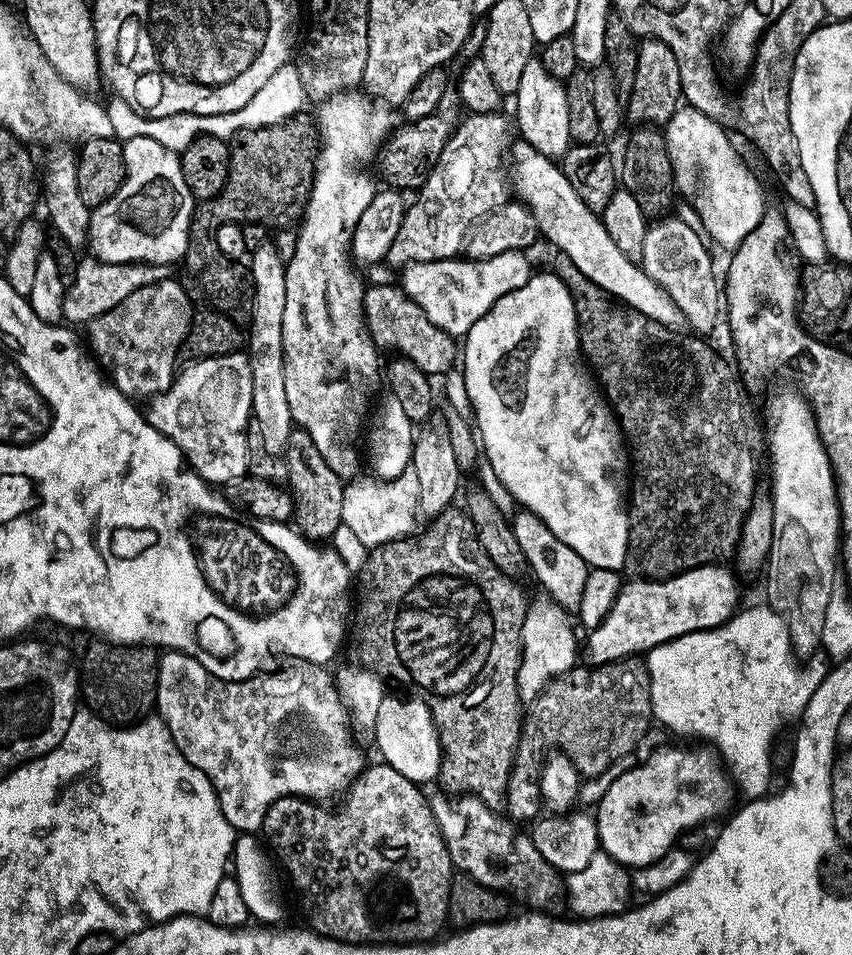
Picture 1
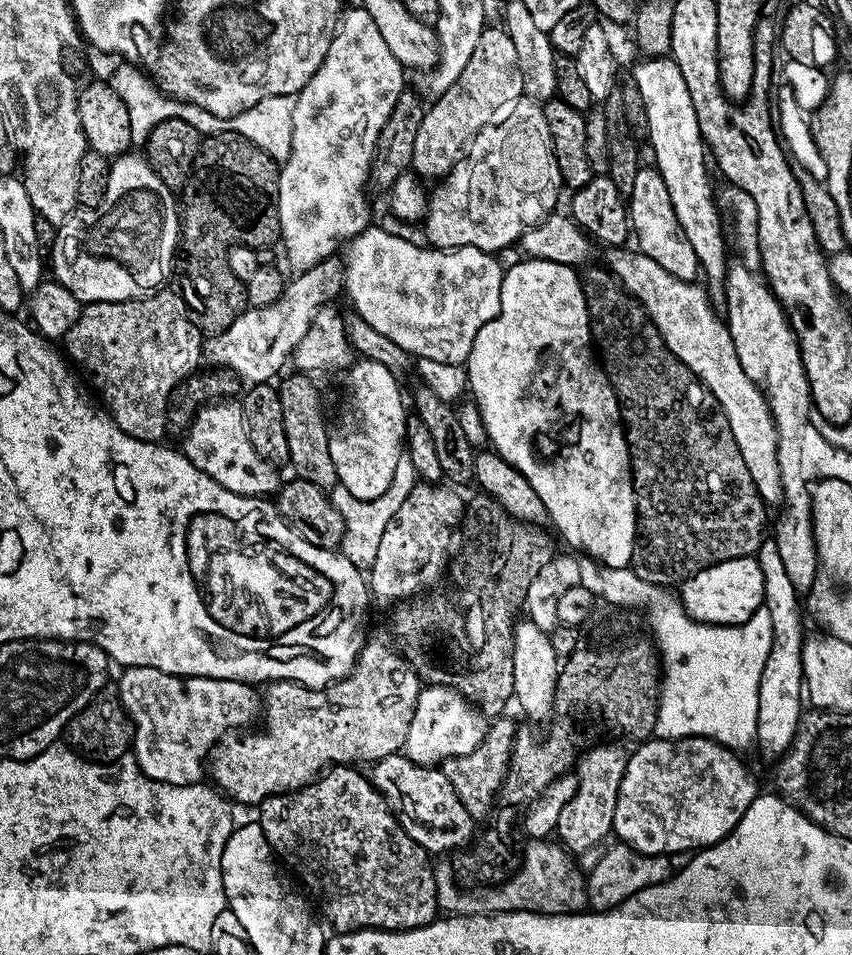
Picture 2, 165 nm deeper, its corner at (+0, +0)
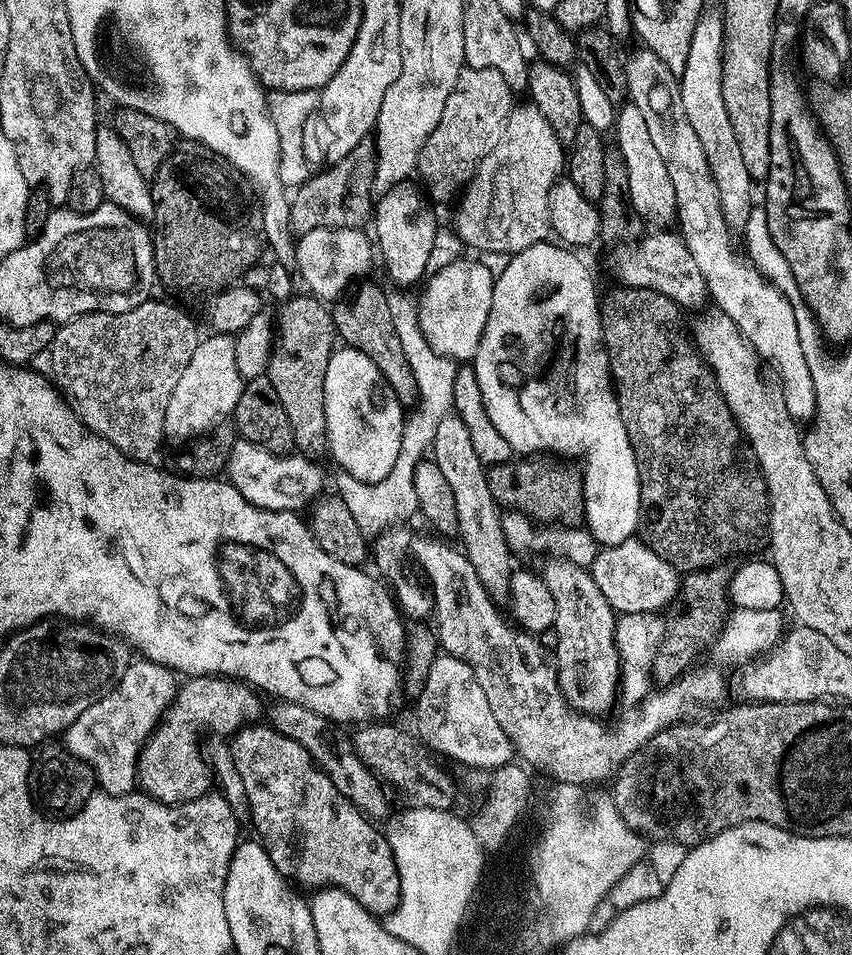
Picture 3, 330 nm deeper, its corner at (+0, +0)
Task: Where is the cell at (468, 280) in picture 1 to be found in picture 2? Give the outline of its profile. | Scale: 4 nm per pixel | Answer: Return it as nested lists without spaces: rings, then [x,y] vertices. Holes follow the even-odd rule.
[[[369,226],[347,241],[348,261],[342,264],[342,288],[348,291],[348,300],[353,304],[355,315],[396,342],[413,358],[441,366],[463,365],[474,346],[478,330],[493,320],[500,309],[500,291],[505,271],[495,255],[477,248],[454,248],[445,250],[411,244],[384,228]]]

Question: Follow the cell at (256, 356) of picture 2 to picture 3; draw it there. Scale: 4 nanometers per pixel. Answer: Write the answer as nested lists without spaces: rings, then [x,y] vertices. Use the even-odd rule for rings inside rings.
[[[213,333],[197,343],[190,356],[189,365],[182,370],[177,386],[170,394],[166,406],[166,420],[163,422],[167,439],[186,442],[211,431],[226,414],[231,415],[237,406],[244,380],[235,364],[235,339],[229,334]]]

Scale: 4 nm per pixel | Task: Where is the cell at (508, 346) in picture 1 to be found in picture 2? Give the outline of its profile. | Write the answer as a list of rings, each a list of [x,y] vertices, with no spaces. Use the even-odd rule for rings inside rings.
[[[523,258],[516,266],[505,271],[504,281],[502,282],[502,290],[500,291],[500,309],[496,317],[490,322],[486,322],[482,326],[482,330],[478,330],[478,334],[474,338],[474,346],[470,350],[466,361],[466,369],[468,368],[468,384],[472,387],[471,399],[475,401],[476,406],[481,414],[481,420],[484,423],[487,432],[487,443],[502,457],[506,462],[510,462],[510,466],[514,466],[514,470],[518,470],[522,474],[522,478],[526,478],[526,482],[530,482],[530,486],[534,486],[534,494],[538,494],[538,498],[542,498],[542,506],[546,506],[548,518],[551,527],[558,533],[559,539],[569,544],[577,553],[592,557],[601,564],[608,567],[627,568],[632,563],[632,551],[634,550],[634,542],[636,541],[636,492],[632,488],[632,463],[628,460],[628,440],[624,437],[624,426],[620,418],[620,403],[616,397],[616,392],[612,389],[611,382],[608,381],[608,375],[604,373],[601,361],[592,357],[592,344],[594,348],[594,332],[591,332],[590,321],[588,319],[588,300],[584,295],[584,284],[582,280],[576,277],[577,269],[575,267],[559,264],[558,262],[550,262],[549,260],[533,260],[531,258]]]

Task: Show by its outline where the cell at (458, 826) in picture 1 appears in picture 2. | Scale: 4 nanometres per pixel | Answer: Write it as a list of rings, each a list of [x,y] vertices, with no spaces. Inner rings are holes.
[[[397,754],[375,761],[371,768],[371,782],[396,815],[400,829],[429,854],[455,853],[473,839],[473,818],[466,806],[462,806],[458,794],[454,794],[454,786],[439,767],[416,764],[407,756]]]

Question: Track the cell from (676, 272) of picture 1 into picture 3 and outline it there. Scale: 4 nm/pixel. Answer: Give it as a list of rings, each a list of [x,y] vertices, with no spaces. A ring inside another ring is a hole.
[[[631,102],[619,105],[614,125],[615,132],[614,144],[620,149],[622,158],[626,162],[626,174],[630,178],[630,198],[634,210],[638,210],[638,214],[649,221],[671,221],[676,214],[674,182],[670,182],[670,173],[666,170],[654,141],[650,139],[650,130],[642,119],[642,110],[638,110],[638,106],[634,106]]]

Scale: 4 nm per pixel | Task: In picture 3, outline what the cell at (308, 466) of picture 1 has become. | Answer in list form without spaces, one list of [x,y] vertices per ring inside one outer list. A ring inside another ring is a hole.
[[[296,294],[283,301],[281,308],[284,309],[280,312],[280,320],[278,316],[278,331],[274,336],[266,375],[270,382],[274,382],[274,390],[278,390],[278,399],[282,401],[282,406],[286,409],[286,418],[290,418],[290,426],[296,443],[295,451],[309,458],[320,458],[320,455],[328,452],[326,402],[324,401],[326,366],[337,347],[338,337],[331,307],[311,294],[303,295]]]

